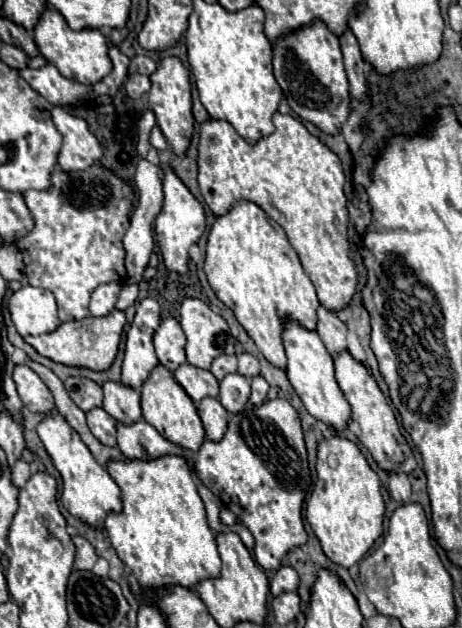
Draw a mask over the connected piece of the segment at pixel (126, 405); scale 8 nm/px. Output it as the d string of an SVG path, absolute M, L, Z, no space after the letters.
M107 381L103 385L103 409L123 425L133 425L141 419L141 397L135 389Z

